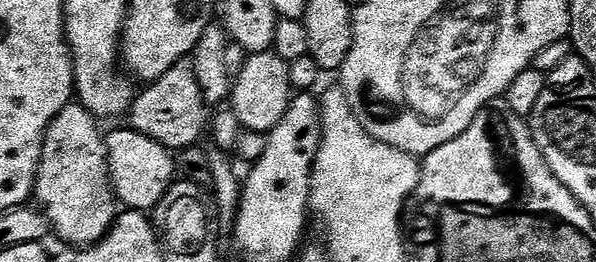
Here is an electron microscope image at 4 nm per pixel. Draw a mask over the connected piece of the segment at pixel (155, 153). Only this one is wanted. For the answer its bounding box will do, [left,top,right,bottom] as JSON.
[108,126,178,213]

